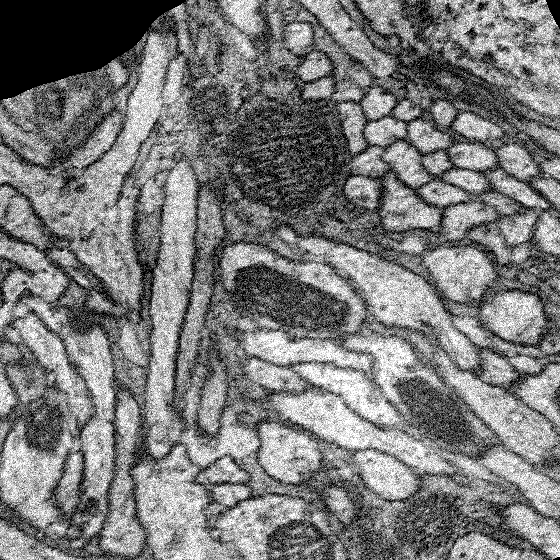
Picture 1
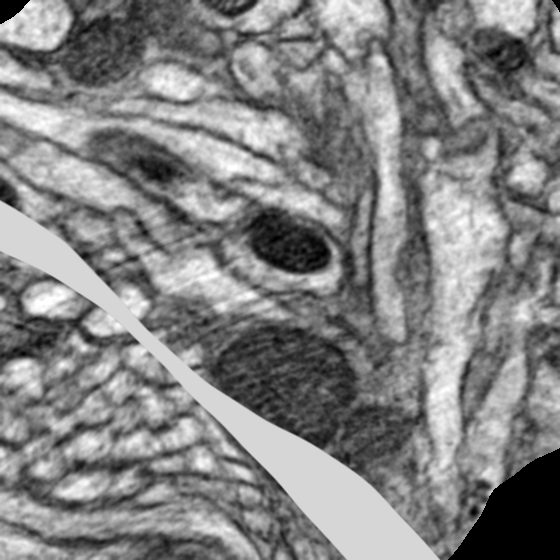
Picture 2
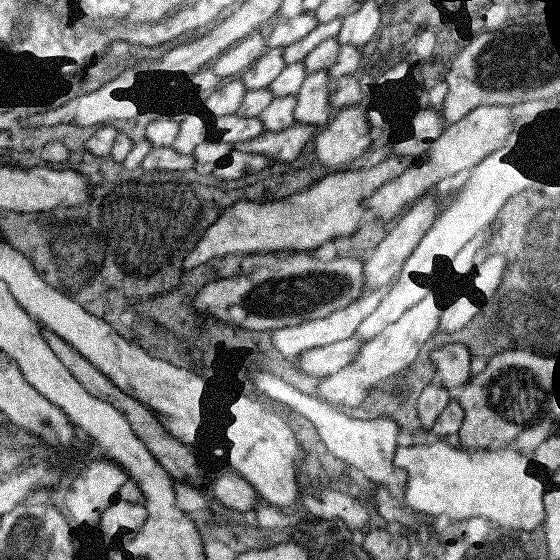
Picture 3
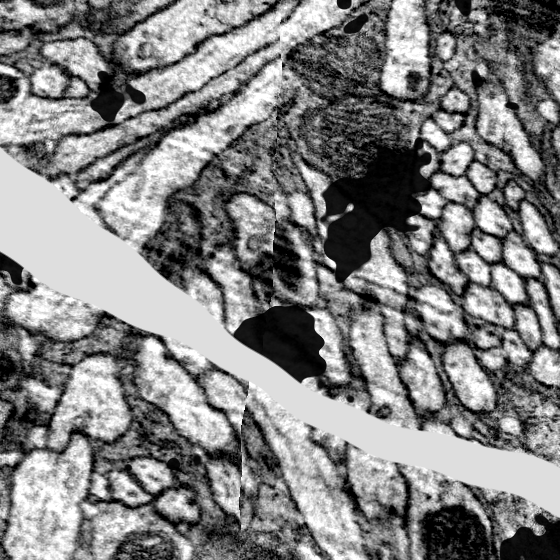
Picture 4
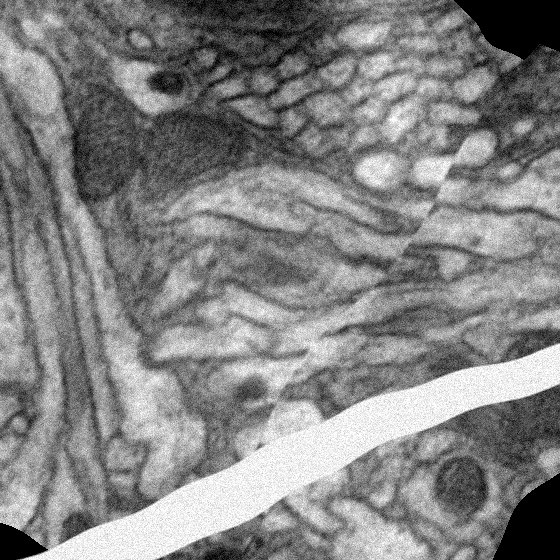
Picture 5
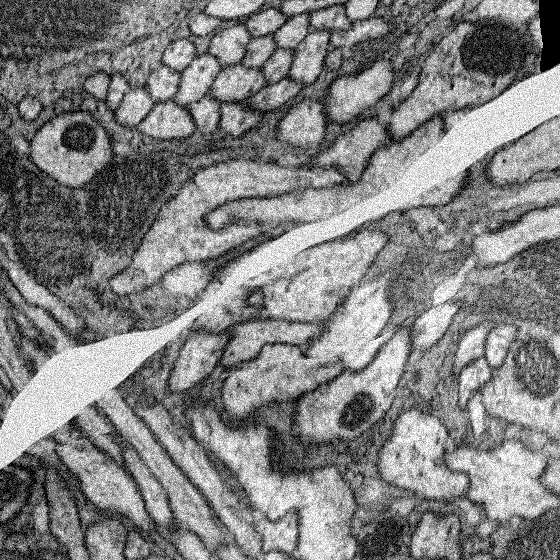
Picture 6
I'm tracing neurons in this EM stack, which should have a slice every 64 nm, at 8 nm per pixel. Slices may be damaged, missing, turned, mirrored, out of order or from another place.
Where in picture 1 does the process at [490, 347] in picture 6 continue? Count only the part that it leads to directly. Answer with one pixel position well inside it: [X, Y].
[289, 457]

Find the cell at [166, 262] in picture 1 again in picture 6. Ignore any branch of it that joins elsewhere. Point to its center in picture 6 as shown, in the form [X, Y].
[416, 455]

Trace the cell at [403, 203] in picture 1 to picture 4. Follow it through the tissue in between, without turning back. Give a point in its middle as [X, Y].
[441, 261]

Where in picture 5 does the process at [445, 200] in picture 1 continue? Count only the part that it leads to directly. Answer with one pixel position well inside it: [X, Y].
[373, 111]

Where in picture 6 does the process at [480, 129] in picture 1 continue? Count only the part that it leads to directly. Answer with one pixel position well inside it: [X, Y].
[244, 0]

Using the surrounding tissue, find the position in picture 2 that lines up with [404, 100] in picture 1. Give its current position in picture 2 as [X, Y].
[184, 471]

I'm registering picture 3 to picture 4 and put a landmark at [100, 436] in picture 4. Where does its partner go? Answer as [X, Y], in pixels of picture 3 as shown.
[402, 437]

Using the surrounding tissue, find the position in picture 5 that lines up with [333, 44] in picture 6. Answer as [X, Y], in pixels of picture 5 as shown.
[435, 113]

